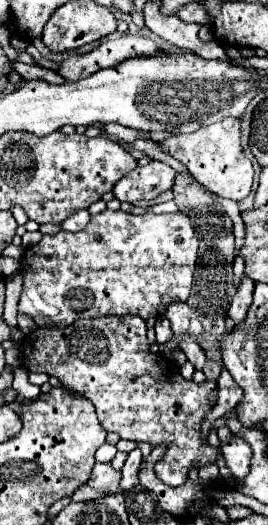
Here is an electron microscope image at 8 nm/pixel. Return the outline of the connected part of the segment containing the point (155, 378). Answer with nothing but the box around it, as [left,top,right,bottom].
[22,316,220,486]

